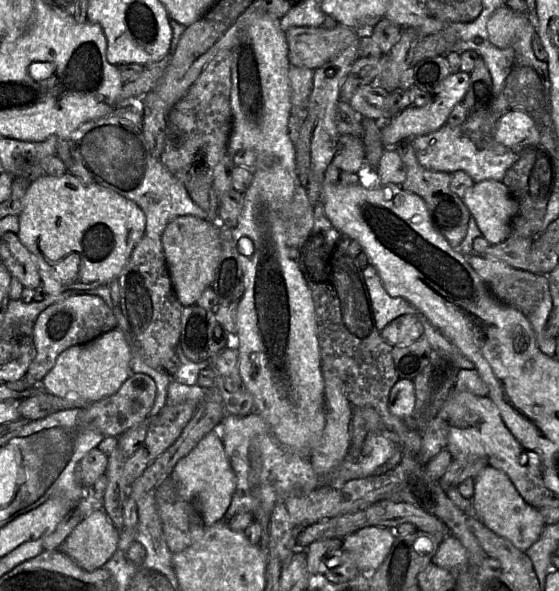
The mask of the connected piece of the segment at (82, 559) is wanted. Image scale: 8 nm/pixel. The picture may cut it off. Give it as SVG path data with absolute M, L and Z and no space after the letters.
M102 508L74 528L61 550L79 567L93 571L109 561L118 548L119 538L118 530Z

